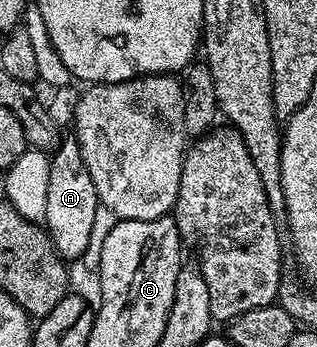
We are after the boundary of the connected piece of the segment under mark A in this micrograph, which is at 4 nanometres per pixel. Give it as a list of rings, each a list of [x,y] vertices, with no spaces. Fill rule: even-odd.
[[[59,139],[50,156],[48,170],[48,210],[44,221],[45,231],[58,255],[67,262],[77,261],[88,250],[88,238],[92,234],[92,222],[100,207],[96,186],[92,186],[92,174],[84,166],[77,139]]]

